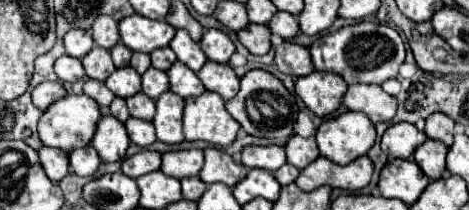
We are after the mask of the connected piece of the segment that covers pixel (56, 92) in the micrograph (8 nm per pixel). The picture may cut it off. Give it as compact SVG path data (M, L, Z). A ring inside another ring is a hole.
M47 81L47 83L37 85L31 95L33 95L33 103L35 103L41 111L45 111L53 101L65 97L67 91L65 91L65 87L63 87L59 81Z

